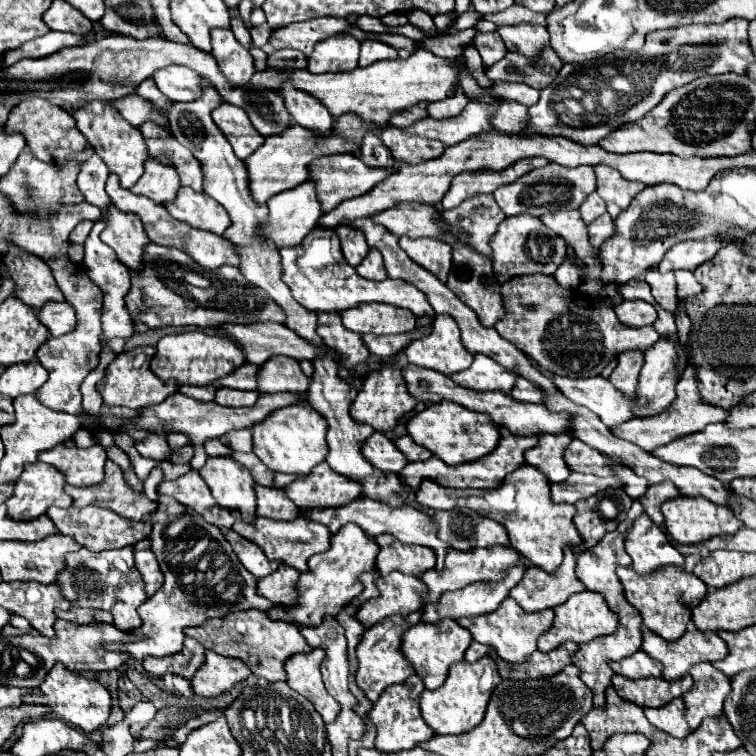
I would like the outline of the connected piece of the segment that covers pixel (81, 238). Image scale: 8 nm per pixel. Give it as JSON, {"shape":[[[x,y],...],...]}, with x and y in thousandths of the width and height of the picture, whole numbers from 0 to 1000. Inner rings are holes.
{"shape":[[[112,291],[106,294],[99,303],[94,307],[91,316],[95,321],[110,324],[115,316],[124,294]]]}

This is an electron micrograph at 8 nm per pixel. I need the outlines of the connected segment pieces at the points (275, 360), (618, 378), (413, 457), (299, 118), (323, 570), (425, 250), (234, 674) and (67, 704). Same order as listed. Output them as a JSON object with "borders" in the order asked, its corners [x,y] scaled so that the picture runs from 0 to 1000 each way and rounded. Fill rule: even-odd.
{"borders":[[[[357,472],[341,488],[341,517],[402,520],[407,517],[407,499],[399,493],[397,483],[384,472]]],[[[831,464],[831,467],[820,467],[817,472],[817,483],[810,491],[810,496],[804,499],[810,504],[810,509],[815,509],[815,515],[820,515],[828,525],[836,525],[841,520],[841,509],[844,509],[844,496],[852,480],[852,470],[841,467],[841,464]]],[[[540,575],[524,581],[521,586],[524,586],[524,591],[537,602],[540,610],[563,610],[563,607],[571,604],[571,599],[566,599],[566,594],[550,589],[550,586],[545,583],[545,578],[540,578]]],[[[378,110],[373,115],[373,128],[381,139],[381,149],[394,165],[413,171],[413,176],[423,176],[423,181],[434,181],[434,176],[439,176],[439,155],[434,144],[429,144],[429,139],[423,139],[423,134],[418,134],[413,126],[397,123]]],[[[468,692],[455,694],[447,705],[439,708],[439,721],[434,729],[410,737],[410,758],[399,758],[392,771],[392,779],[394,779],[392,800],[384,800],[376,806],[362,800],[352,811],[357,816],[362,816],[365,821],[405,827],[405,829],[423,827],[423,821],[431,813],[444,816],[468,790],[474,790],[479,784],[481,776],[474,763],[476,763],[476,758],[495,753],[497,731],[500,731],[500,721],[495,713],[484,710],[484,705]]],[[[532,313],[526,321],[545,345],[566,356],[585,374],[590,372],[590,364],[598,353],[598,327],[595,324],[577,319],[577,316],[542,316],[542,313]]],[[[272,861],[270,880],[254,896],[254,911],[265,922],[288,922],[299,917],[307,906],[323,901],[331,885],[323,874],[291,869],[288,864]]],[[[74,877],[61,898],[53,906],[54,919],[58,919],[60,933],[66,935],[77,951],[86,954],[90,959],[98,959],[108,964],[111,970],[122,970],[124,964],[135,962],[146,946],[146,917],[138,906],[130,901],[119,901],[108,893],[93,890],[85,880]]]]}

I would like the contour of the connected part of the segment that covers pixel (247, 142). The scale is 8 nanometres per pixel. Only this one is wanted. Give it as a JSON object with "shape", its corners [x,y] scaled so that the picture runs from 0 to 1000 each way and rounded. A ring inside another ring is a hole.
{"shape":[[[294,136],[288,144],[280,147],[280,157],[304,187],[315,210],[331,208],[349,189],[349,181],[336,171],[323,144],[312,139]]]}

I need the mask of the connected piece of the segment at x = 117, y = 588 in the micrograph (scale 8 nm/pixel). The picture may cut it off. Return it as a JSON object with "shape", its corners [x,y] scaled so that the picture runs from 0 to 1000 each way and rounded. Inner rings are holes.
{"shape":[[[108,724],[101,731],[90,731],[87,750],[85,755],[79,755],[79,763],[71,771],[79,776],[82,787],[93,795],[95,803],[146,808],[151,816],[151,829],[159,835],[172,835],[188,827],[188,819],[180,806],[193,795],[193,784],[188,761],[177,747],[175,724],[132,731]]]}

